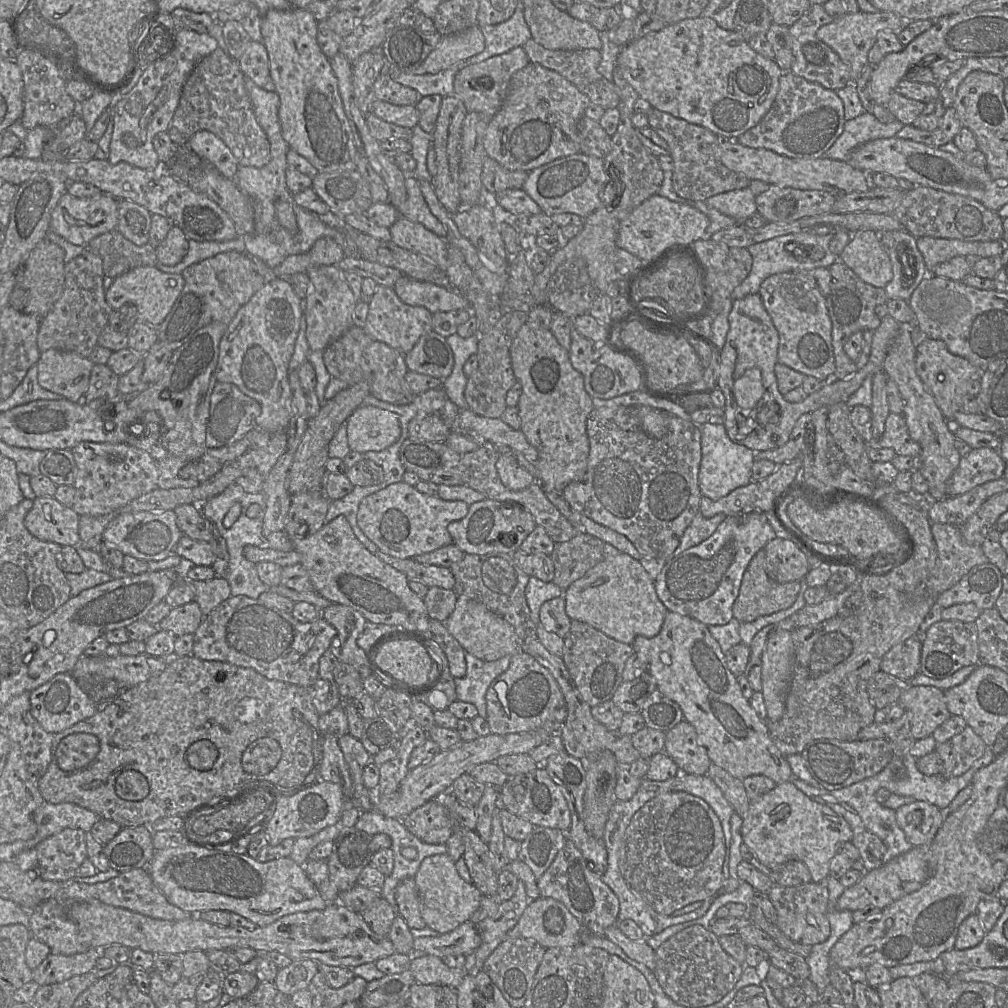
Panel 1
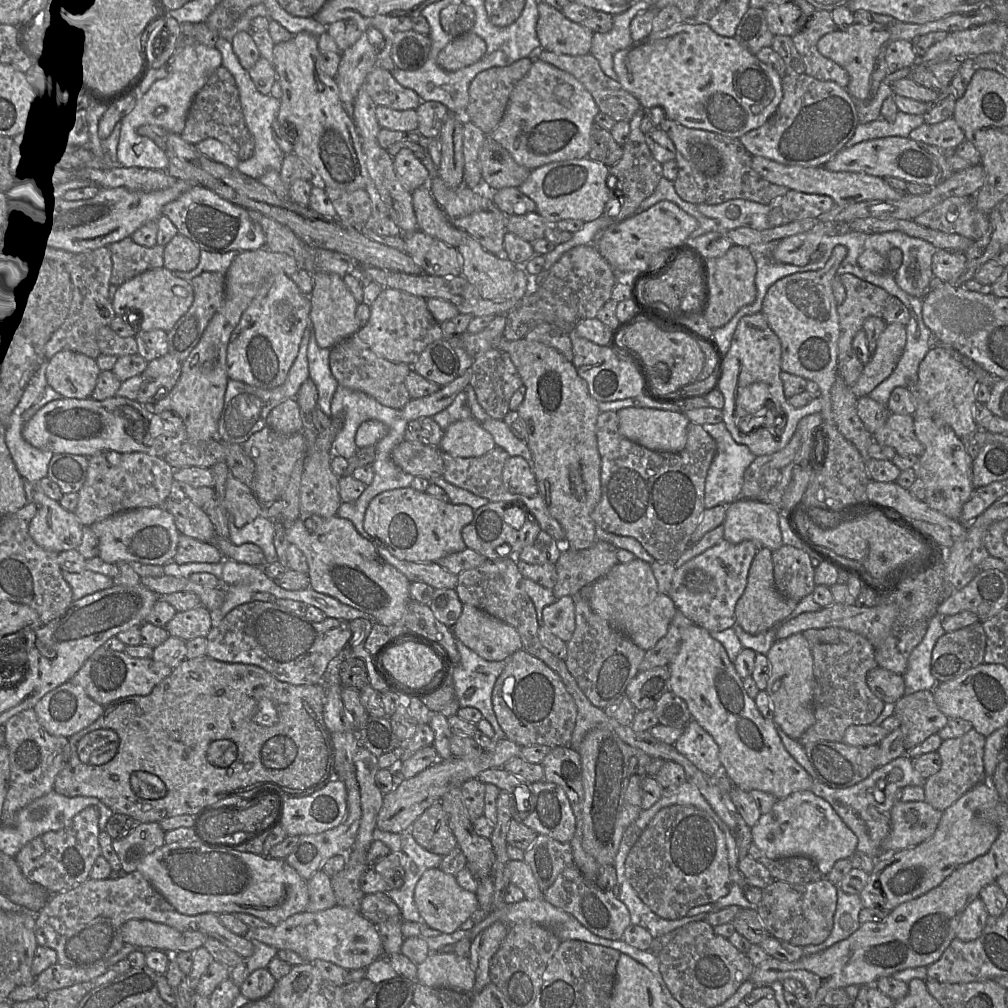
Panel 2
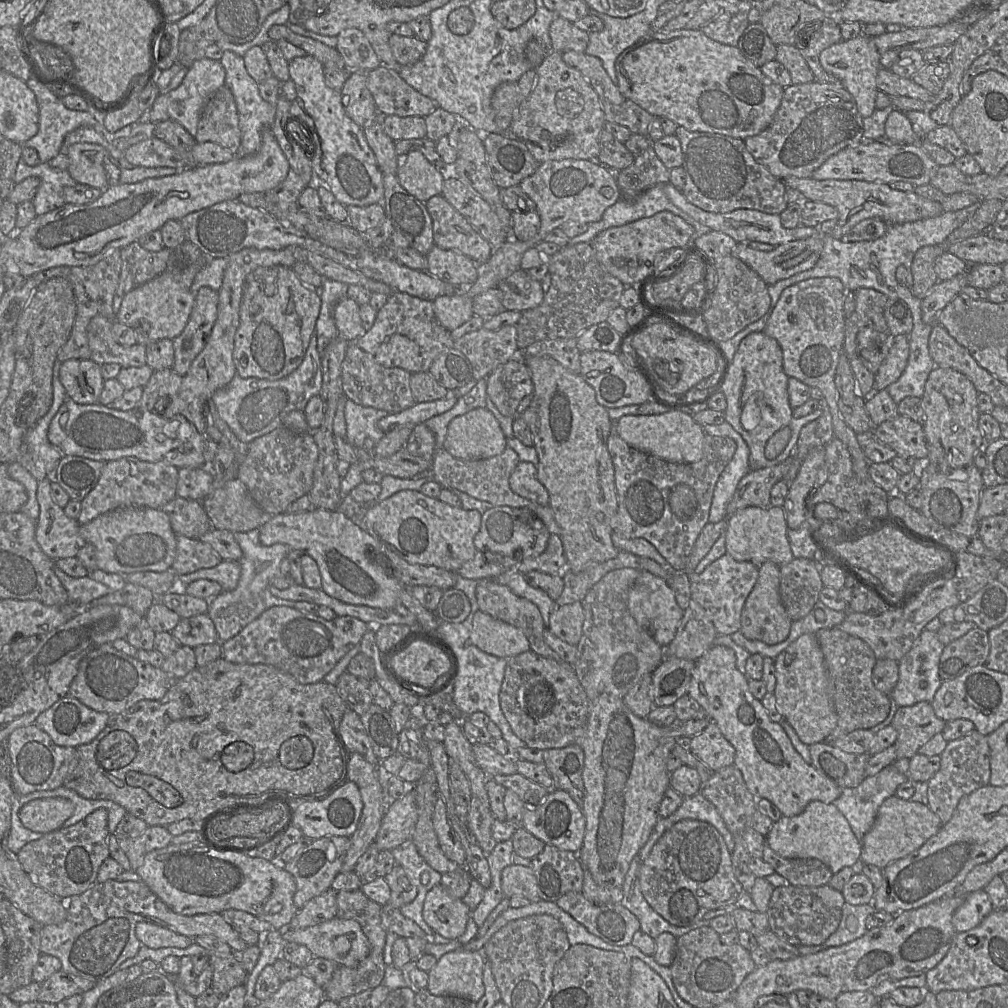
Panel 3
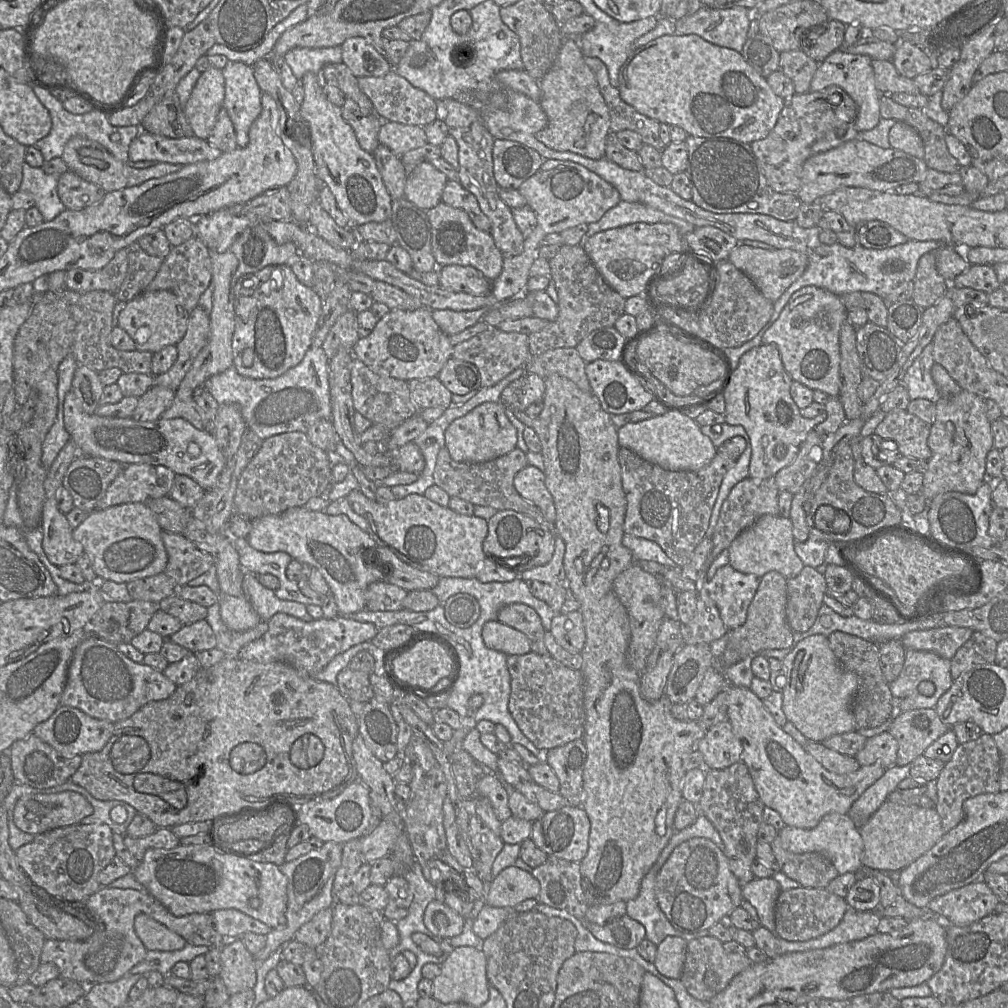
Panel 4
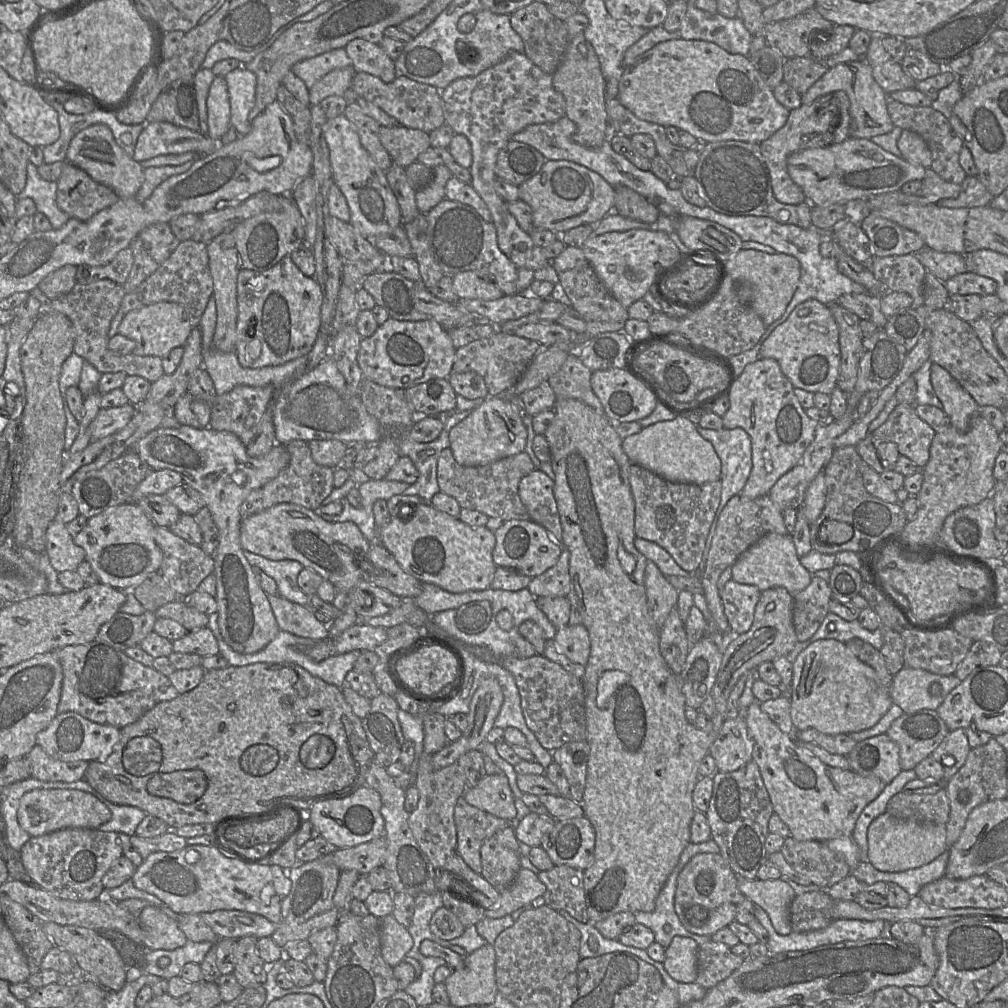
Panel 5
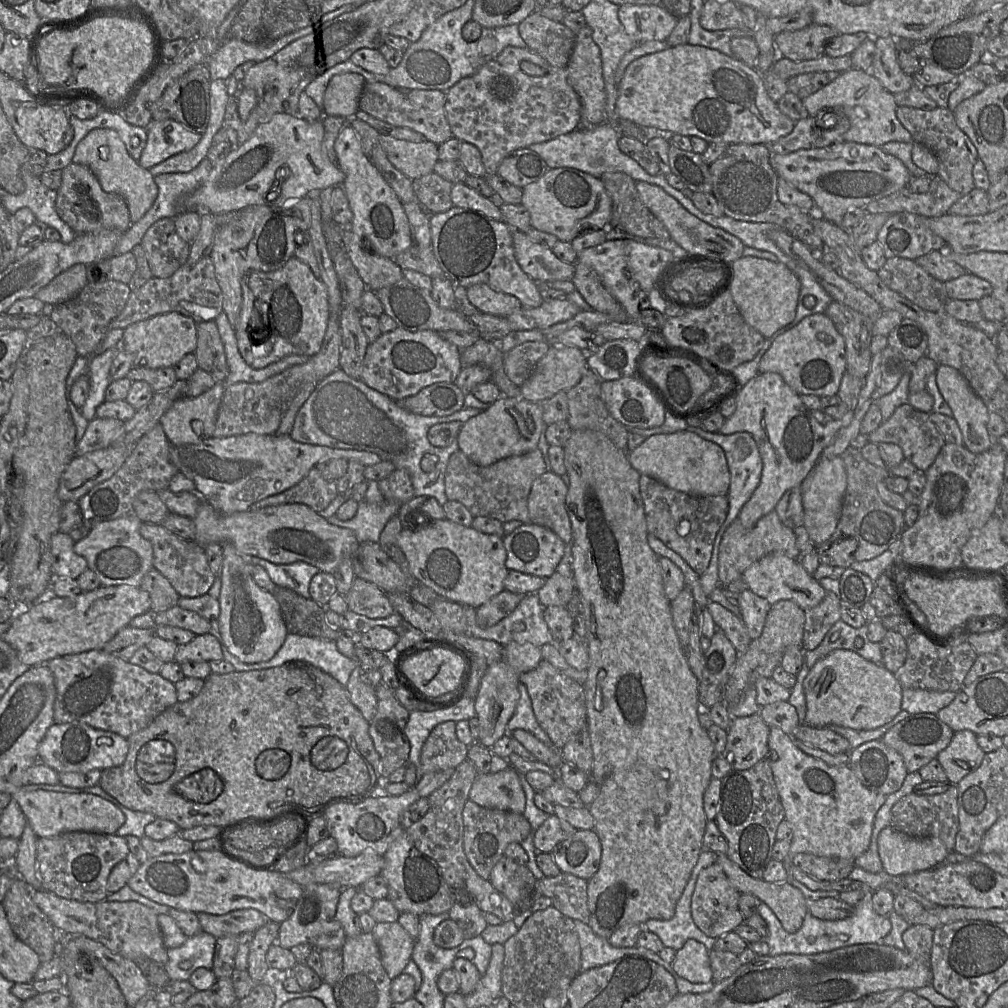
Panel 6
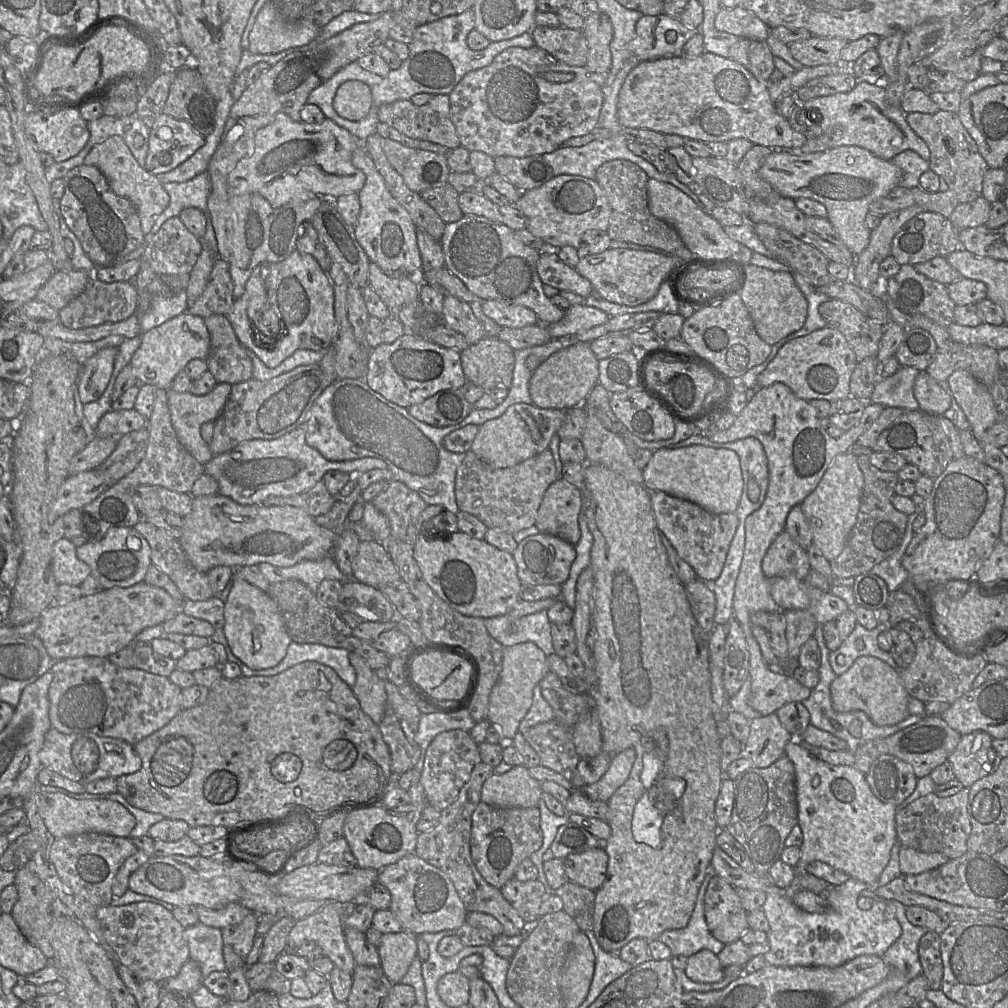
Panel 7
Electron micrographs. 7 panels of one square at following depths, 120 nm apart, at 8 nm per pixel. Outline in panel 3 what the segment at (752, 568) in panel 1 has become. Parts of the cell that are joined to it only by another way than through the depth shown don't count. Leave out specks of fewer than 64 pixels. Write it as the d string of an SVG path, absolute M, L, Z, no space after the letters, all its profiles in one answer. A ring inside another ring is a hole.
M767 561L758 567L757 581L748 595L741 612L741 633L749 640L775 645L787 639L791 619L787 615L780 597L780 567Z

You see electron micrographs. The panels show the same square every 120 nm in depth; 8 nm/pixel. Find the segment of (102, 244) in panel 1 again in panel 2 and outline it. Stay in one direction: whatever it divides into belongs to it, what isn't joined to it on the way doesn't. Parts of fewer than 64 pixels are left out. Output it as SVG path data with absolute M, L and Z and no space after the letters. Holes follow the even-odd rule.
M130 237L107 245L111 253L110 283L116 288L133 277L164 265L164 247L148 248L136 244Z

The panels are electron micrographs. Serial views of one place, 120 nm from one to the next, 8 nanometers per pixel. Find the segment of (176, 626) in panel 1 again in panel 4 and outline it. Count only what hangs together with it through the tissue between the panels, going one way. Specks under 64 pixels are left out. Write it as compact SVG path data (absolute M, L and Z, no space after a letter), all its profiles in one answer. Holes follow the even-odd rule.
M206 619L183 625L169 639L193 653L215 648L217 644L215 634Z

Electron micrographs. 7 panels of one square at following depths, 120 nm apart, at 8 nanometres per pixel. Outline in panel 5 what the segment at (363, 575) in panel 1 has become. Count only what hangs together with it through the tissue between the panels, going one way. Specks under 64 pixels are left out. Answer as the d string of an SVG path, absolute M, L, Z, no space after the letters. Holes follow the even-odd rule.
M280 503L241 520L240 544L243 550L261 555L270 560L291 559L298 561L303 567L316 571L324 579L330 581L337 589L347 591L347 604L339 616L329 624L328 637L337 637L358 622L358 615L351 604L351 589L360 579L363 579L363 570L358 565L357 556L361 555L362 549L370 549L371 543L364 537L355 523L350 521L328 522L315 511L301 505Z

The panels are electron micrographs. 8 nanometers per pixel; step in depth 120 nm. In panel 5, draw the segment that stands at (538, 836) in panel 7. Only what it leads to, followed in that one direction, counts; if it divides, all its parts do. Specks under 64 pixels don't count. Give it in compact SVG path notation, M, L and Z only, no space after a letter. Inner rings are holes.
M460 797L454 807L457 833L457 851L464 862L481 874L480 849L482 844L497 832L512 826L512 821L496 817L467 803Z

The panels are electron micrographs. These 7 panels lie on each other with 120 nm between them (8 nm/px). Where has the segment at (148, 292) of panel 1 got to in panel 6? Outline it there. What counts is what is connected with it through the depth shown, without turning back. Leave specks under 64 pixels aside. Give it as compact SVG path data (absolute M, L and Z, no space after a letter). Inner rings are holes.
M178 312L159 314L126 327L116 346L132 356L134 366L173 368L185 355L194 353L197 346L197 322Z

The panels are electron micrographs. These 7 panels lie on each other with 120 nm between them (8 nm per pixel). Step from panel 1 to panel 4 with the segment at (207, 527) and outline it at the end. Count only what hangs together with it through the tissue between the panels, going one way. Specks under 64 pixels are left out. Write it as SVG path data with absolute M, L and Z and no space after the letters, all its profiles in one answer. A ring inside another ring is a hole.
M169 496L151 499L146 504L155 514L163 531L182 534L193 518L191 509L181 506Z

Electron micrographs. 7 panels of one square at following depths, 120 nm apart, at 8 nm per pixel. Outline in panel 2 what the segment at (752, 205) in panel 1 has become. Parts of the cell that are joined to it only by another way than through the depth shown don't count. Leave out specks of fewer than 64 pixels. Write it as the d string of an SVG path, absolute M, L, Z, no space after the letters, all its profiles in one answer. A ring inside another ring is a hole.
M733 199L716 205L698 204L698 211L715 220L722 232L740 227L765 230L770 228L768 214L771 205L745 199Z

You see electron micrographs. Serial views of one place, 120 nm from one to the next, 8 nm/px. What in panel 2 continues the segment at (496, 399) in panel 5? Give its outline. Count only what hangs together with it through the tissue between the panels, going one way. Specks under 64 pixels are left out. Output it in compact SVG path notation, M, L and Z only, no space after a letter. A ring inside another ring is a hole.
M467 418L452 423L444 432L440 449L454 457L480 457L494 447L492 435L475 418Z

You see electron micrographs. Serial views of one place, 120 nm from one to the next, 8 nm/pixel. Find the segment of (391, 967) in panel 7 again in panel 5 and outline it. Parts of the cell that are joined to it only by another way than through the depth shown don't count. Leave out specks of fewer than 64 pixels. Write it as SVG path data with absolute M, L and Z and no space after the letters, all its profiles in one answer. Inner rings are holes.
M392 914L379 920L382 957L394 968L404 961L413 947L413 939L407 928L397 922Z

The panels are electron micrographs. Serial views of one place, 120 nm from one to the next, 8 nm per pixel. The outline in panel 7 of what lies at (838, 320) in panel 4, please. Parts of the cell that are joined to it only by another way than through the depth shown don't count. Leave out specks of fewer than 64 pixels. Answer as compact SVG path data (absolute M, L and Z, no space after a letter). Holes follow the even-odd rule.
M826 326L785 343L757 377L759 388L782 383L805 401L823 399L829 402L850 396L850 378L857 365L855 353L840 331Z

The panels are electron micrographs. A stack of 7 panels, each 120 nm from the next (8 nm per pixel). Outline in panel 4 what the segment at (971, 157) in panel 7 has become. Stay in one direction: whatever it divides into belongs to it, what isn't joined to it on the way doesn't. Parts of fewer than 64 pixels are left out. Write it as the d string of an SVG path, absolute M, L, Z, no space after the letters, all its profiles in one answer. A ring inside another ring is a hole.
M880 94L880 115L913 127L924 145L924 161L928 168L945 173L956 173L960 169L958 161L949 153L945 136L947 128L928 118L921 109L896 103L890 95Z

